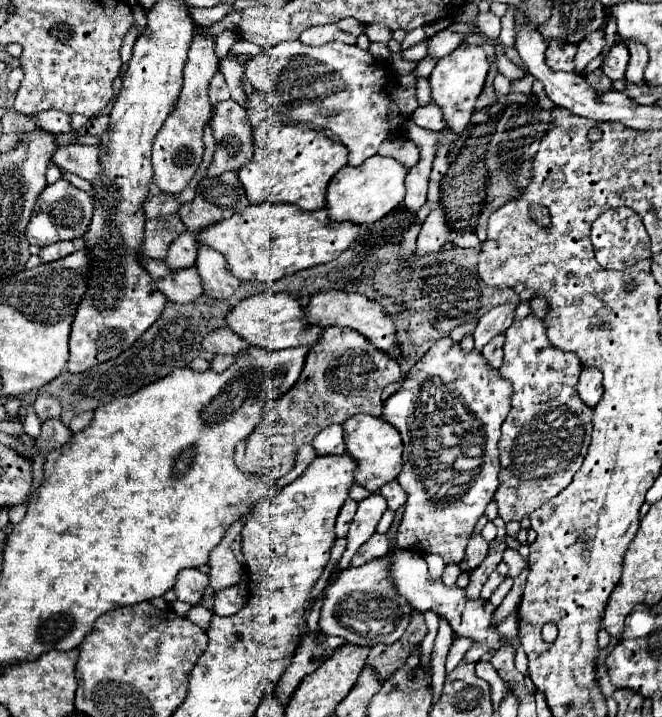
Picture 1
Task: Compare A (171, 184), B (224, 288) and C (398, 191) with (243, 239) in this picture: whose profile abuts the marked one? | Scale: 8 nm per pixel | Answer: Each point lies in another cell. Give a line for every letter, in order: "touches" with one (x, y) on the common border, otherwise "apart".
A: apart
B: touches (223, 257)
C: touches (342, 221)

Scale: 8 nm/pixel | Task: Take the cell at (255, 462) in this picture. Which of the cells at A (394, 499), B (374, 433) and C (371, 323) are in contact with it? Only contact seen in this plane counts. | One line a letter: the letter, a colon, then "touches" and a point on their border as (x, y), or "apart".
A: apart
B: touches (362, 413)
C: touches (364, 336)

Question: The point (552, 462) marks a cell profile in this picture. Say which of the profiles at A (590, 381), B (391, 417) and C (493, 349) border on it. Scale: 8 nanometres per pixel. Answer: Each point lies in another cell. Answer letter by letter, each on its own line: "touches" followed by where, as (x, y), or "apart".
A: touches (577, 391)
B: touches (500, 429)
C: touches (502, 351)

